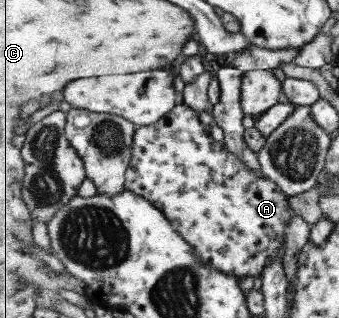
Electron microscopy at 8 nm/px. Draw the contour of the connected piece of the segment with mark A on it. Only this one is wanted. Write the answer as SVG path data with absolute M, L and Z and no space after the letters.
M184 102L178 103L161 121L137 128L134 157L126 173L126 189L162 209L207 265L238 278L262 275L277 255L286 252L287 225L297 215L281 186L265 175L257 176L257 172L253 172L253 168L247 166L235 152L231 152L225 142L215 145L215 139L203 127L199 111Z

